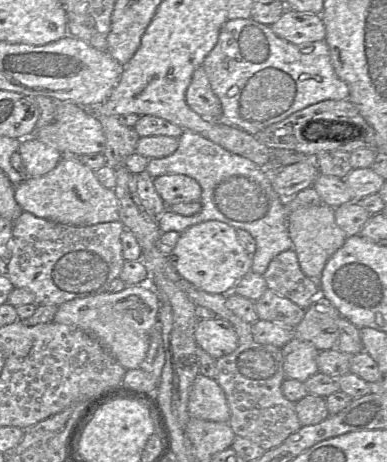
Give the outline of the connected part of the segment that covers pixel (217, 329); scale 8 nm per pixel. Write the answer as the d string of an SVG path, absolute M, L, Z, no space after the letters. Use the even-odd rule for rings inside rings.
M224 318L199 319L195 339L200 348L214 359L231 354L238 347L238 335Z

